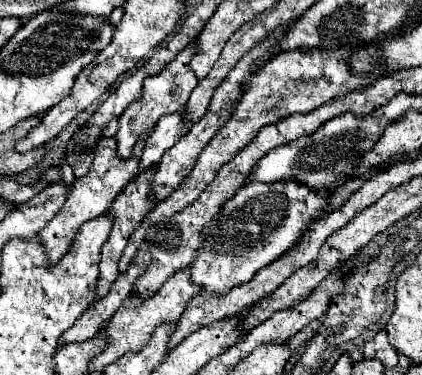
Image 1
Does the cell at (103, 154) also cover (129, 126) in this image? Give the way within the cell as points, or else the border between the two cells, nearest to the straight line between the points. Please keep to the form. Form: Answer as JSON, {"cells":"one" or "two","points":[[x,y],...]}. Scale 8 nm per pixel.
{"cells":"two","points":[[112,137],[116,140],[118,157],[127,159],[133,155],[133,146],[140,141],[140,137],[144,136]]}

